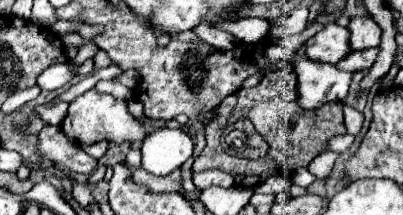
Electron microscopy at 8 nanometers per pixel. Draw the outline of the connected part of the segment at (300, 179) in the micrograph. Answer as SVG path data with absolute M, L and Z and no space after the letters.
M308 168L296 170L296 172L294 172L294 176L292 176L292 182L294 182L294 184L298 184L298 186L310 186L314 180L316 180L316 176L314 176Z

